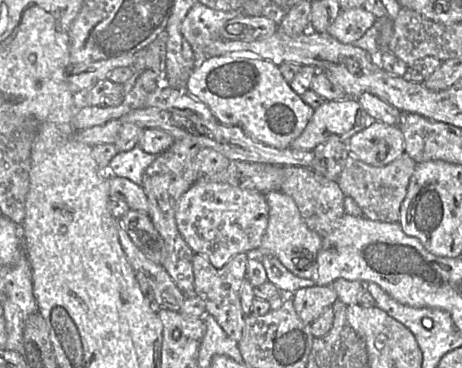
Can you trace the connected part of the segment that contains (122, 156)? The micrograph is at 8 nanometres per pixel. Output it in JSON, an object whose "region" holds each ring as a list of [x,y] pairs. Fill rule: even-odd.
{"region":[[[138,144],[130,151],[117,153],[109,163],[108,174],[123,177],[142,186],[145,170],[158,155],[145,152]]]}

